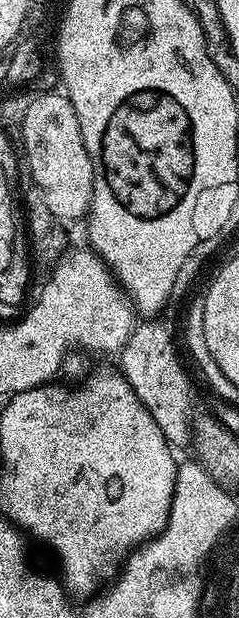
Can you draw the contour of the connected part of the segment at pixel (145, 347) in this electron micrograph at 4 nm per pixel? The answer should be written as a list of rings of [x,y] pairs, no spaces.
[[[157,319],[140,324],[131,333],[126,345],[119,352],[119,371],[133,387],[134,393],[165,435],[172,448],[188,447],[193,441],[193,427],[189,421],[191,413],[191,383],[177,355],[170,329]]]

